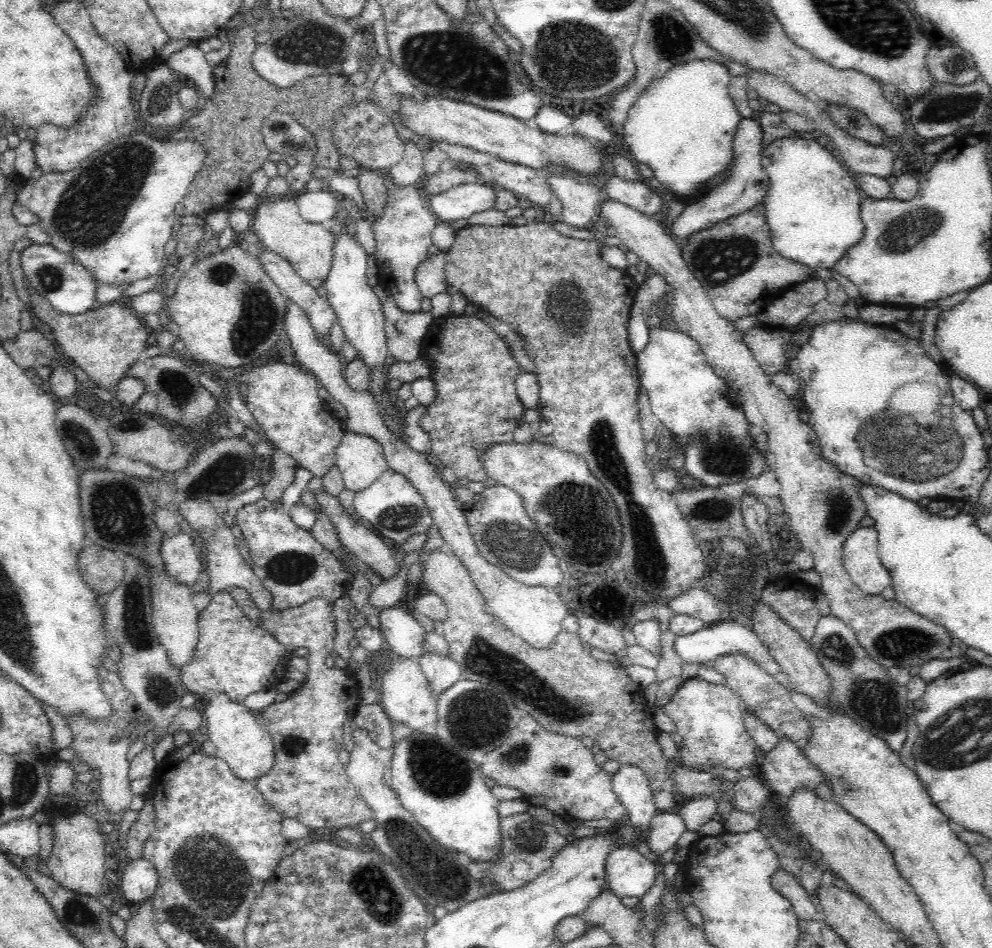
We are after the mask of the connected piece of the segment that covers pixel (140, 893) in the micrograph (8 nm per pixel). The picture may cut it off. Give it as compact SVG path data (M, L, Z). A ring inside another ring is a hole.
M143 856L136 860L127 860L120 866L122 892L124 902L134 907L136 904L150 898L157 889L158 871L152 861Z

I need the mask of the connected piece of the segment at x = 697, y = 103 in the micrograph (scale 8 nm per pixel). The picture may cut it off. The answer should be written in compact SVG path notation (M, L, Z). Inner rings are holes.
M693 60L686 64L673 66L668 72L666 72L666 74L664 74L664 76L662 76L662 78L653 80L648 85L648 88L644 89L644 92L638 97L636 104L630 108L630 111L627 114L627 120L623 126L624 140L625 143L628 144L632 156L635 156L635 159L638 162L644 162L646 166L649 166L654 176L652 180L654 180L654 182L660 182L662 185L661 188L664 192L672 192L672 194L676 194L676 200L684 202L685 206L690 205L696 199L705 195L710 187L715 187L710 185L710 180L712 180L712 178L718 178L720 174L724 174L724 172L726 172L735 161L733 140L735 139L738 123L742 119L729 95L727 86L730 79L731 76L728 74L728 69L726 69L722 63L713 60Z

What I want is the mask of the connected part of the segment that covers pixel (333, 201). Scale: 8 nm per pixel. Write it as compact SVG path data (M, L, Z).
M317 191L301 192L300 198L295 202L300 216L306 223L323 224L332 220L336 214L336 204L340 201L337 192Z

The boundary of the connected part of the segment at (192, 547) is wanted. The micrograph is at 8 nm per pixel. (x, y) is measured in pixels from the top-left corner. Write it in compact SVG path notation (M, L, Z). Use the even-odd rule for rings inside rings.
M180 530L173 536L165 537L161 544L161 555L165 571L174 578L176 583L191 587L197 582L202 566L202 555L190 533Z

